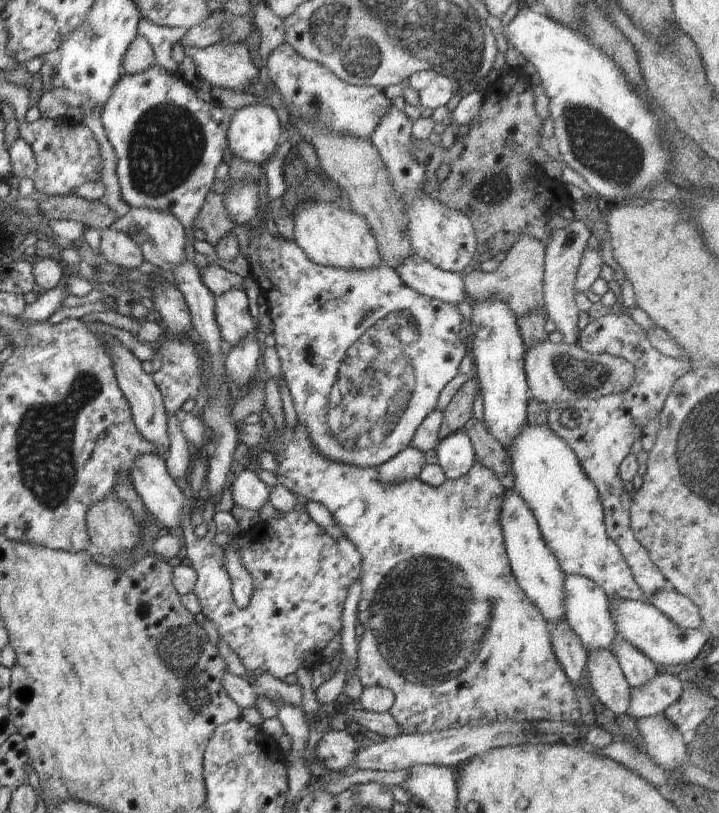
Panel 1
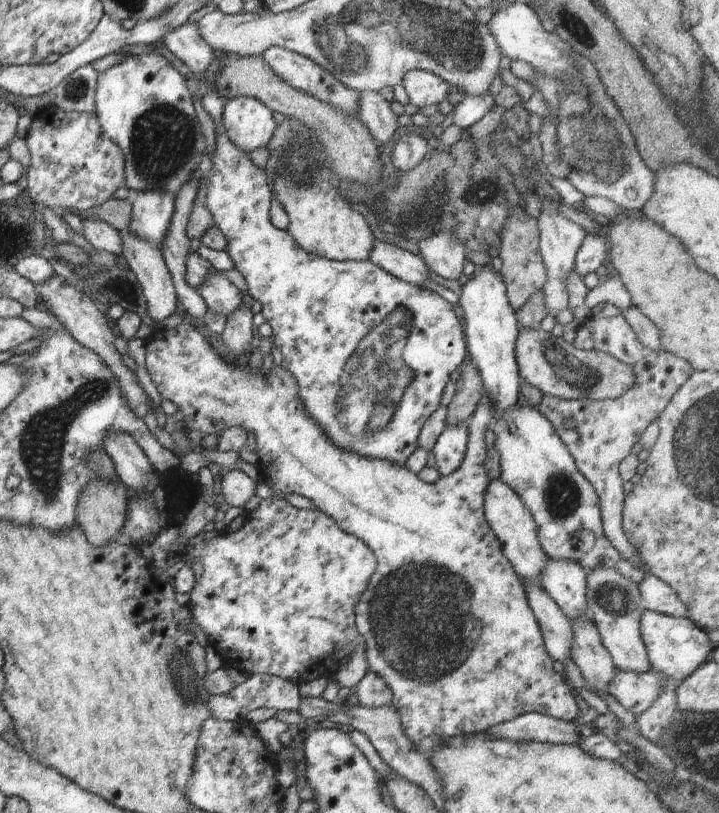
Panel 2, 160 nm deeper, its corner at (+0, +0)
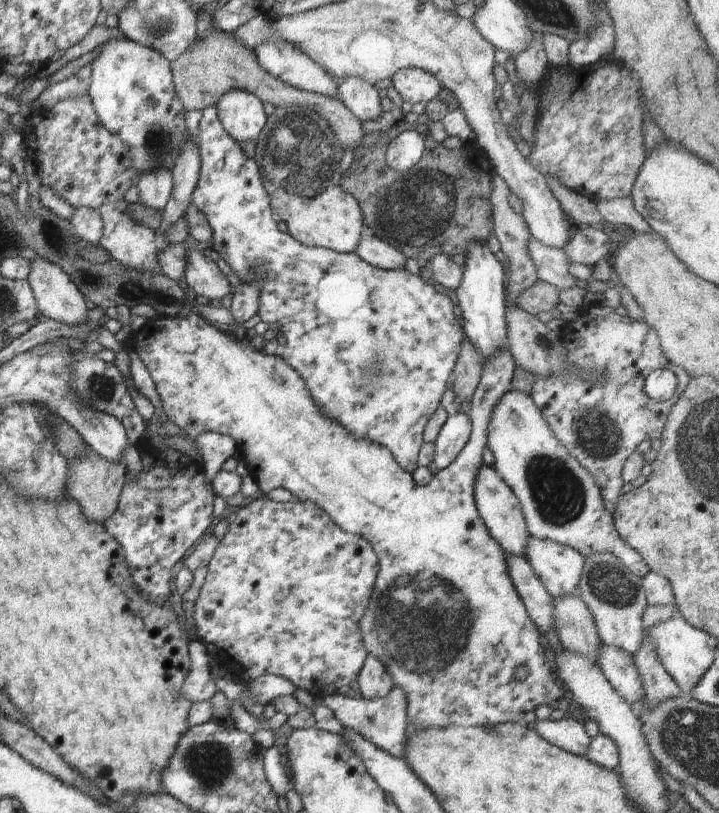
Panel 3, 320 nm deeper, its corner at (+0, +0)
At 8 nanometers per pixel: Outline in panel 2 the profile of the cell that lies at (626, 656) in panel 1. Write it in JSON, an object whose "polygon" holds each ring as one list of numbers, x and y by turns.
{"polygon":[[598,567,597,569,585,569,587,577,587,607,585,616,590,619,597,628,598,634,601,636,602,644,611,654,616,668,625,671,637,673,653,672,647,650,640,632,640,619,643,612,646,610,641,604,641,592,639,585,634,581,629,581,629,578,622,576,615,568]]}

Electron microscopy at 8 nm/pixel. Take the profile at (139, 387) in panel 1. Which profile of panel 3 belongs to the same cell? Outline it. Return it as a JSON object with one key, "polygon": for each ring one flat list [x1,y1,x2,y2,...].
{"polygon":[[37,257,29,261,31,264,27,281,33,290,40,312,48,319,65,322,70,325,81,323,86,317,91,307,85,296,75,287,70,277,55,264,42,257]]}

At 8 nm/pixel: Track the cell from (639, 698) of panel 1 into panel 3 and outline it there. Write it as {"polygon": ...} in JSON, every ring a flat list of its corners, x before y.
{"polygon":[[602,643,596,663,616,692,631,705,645,698,643,684,633,656,624,649]]}

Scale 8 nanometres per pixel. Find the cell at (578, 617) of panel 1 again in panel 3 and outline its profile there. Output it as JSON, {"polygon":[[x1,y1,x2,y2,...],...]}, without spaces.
{"polygon":[[528,537,525,559,553,596,578,594,585,556,553,540]]}

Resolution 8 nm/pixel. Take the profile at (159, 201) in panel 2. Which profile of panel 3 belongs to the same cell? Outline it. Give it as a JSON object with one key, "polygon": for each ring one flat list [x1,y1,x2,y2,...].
{"polygon":[[164,167,143,172,136,185,140,195,139,202,162,213,174,186,171,172]]}

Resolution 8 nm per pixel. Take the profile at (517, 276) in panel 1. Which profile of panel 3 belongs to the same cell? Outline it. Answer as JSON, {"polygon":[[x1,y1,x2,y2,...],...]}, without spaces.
{"polygon":[[496,174,492,177,491,182,490,202,493,212,494,234,498,238,498,242,501,244,501,250,505,254,507,265,509,268,509,298,508,302,514,304,513,300,522,291,526,291,528,287,531,287,539,279,533,258,527,251,527,242,532,237,528,230,528,225,524,220,524,217,520,213,516,213,508,203,508,195,512,194,508,188,506,181]]}

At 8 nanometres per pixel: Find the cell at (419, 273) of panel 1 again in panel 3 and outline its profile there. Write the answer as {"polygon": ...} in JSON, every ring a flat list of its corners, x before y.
{"polygon":[[376,235,361,236,354,253,364,262,386,270,404,269,407,260,400,249,386,244]]}

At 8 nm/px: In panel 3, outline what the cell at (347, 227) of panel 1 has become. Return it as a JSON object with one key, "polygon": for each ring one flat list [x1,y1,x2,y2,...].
{"polygon":[[276,107,272,115,267,116,266,124,256,141,257,147,255,151,254,160,256,166,259,166,260,176,263,178,263,185,270,197,270,206,273,210,273,216,277,221,284,221,288,226,288,234,295,238,298,242,311,247,322,247,341,253,354,253,364,228,364,217,360,208,359,202,354,198,354,195,348,194,341,186,340,179,342,173,340,172,340,157,343,156,342,146,337,141,337,137,333,133,331,126,325,118,322,118,318,113,315,113,308,107]]}

